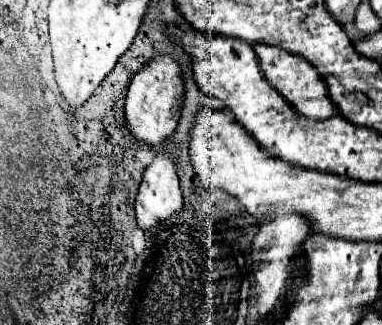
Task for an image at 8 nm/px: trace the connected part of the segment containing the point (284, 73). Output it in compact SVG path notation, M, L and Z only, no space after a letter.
M258 43L254 45L254 51L258 55L260 61L260 69L264 73L264 77L268 79L268 83L282 95L286 97L286 101L296 107L296 111L308 119L328 119L334 115L334 105L328 97L328 89L324 79L318 75L318 71L300 55L292 55L290 51L282 49L282 47L272 47L272 45L264 45Z

